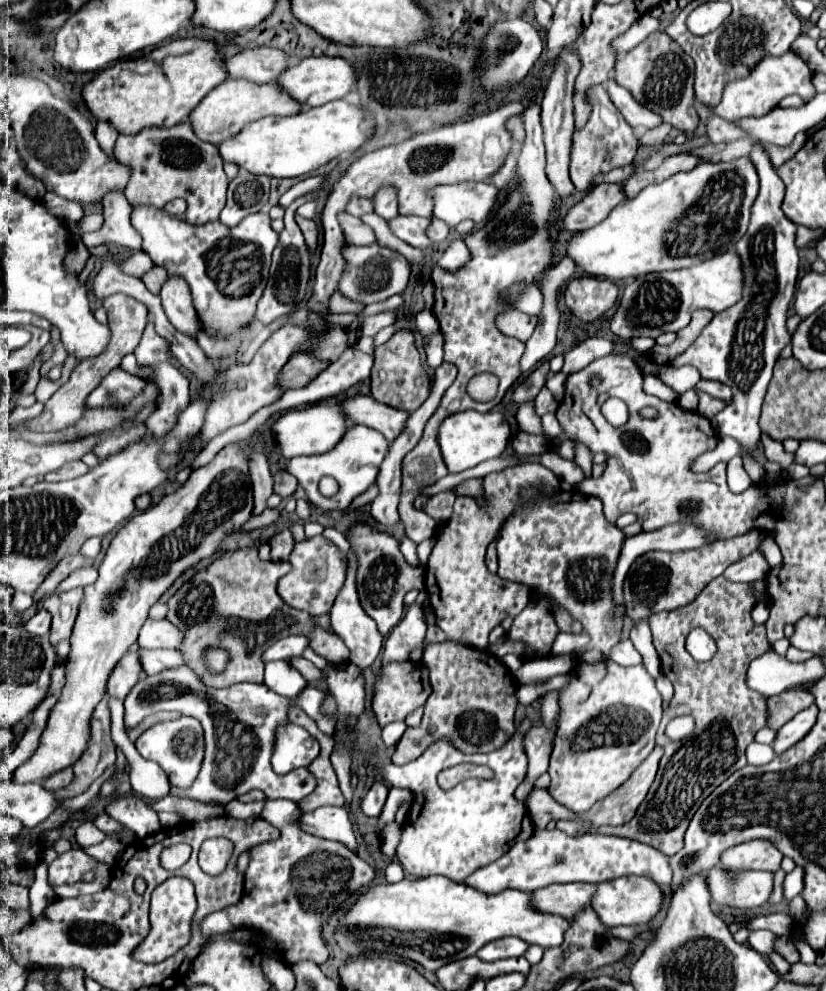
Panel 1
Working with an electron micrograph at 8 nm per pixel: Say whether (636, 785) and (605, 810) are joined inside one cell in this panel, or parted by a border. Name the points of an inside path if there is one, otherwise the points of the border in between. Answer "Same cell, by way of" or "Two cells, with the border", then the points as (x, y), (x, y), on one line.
Same cell, by way of (622, 799)

